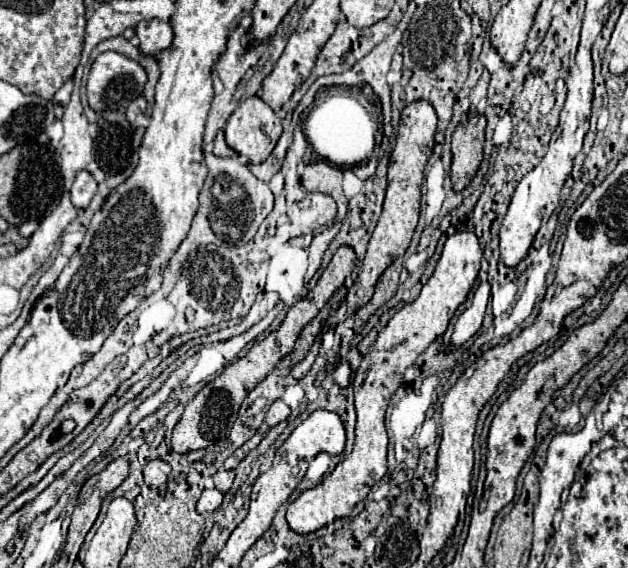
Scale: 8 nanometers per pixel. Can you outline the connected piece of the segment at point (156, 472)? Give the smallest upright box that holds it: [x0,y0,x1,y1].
[143,459,171,495]

